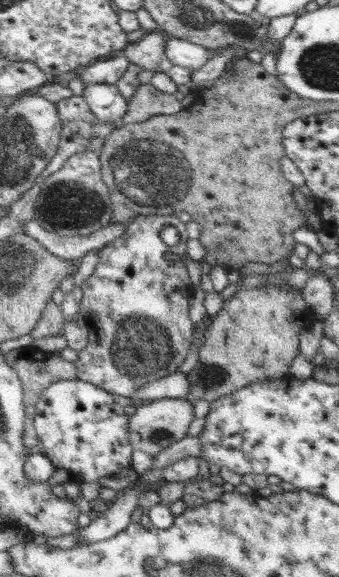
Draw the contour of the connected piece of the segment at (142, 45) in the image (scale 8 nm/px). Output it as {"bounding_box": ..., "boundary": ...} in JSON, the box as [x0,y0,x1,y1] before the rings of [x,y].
{"bounding_box":[121,30,173,73],"boundary":[[[158,30],[150,31],[148,36],[126,45],[121,54],[128,58],[129,64],[136,64],[143,70],[166,73],[173,65],[166,56],[166,46],[164,44],[167,38],[171,38],[167,33]]]}

